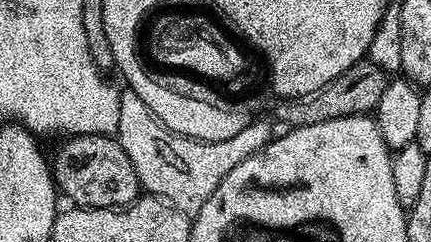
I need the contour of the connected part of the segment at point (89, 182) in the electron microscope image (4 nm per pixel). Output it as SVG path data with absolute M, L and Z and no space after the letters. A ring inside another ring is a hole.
M71 135L59 149L55 161L53 157L53 176L56 188L72 200L78 208L112 209L123 208L136 200L141 186L129 163L129 155L119 146L115 137L101 135Z

